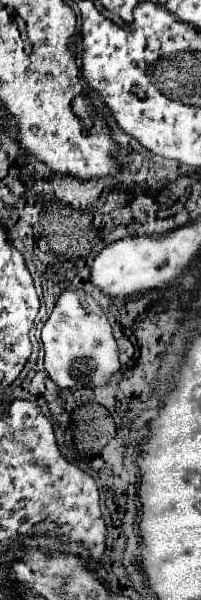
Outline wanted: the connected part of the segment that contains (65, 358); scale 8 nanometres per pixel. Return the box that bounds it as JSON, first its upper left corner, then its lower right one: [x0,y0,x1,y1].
[41,290,119,388]

